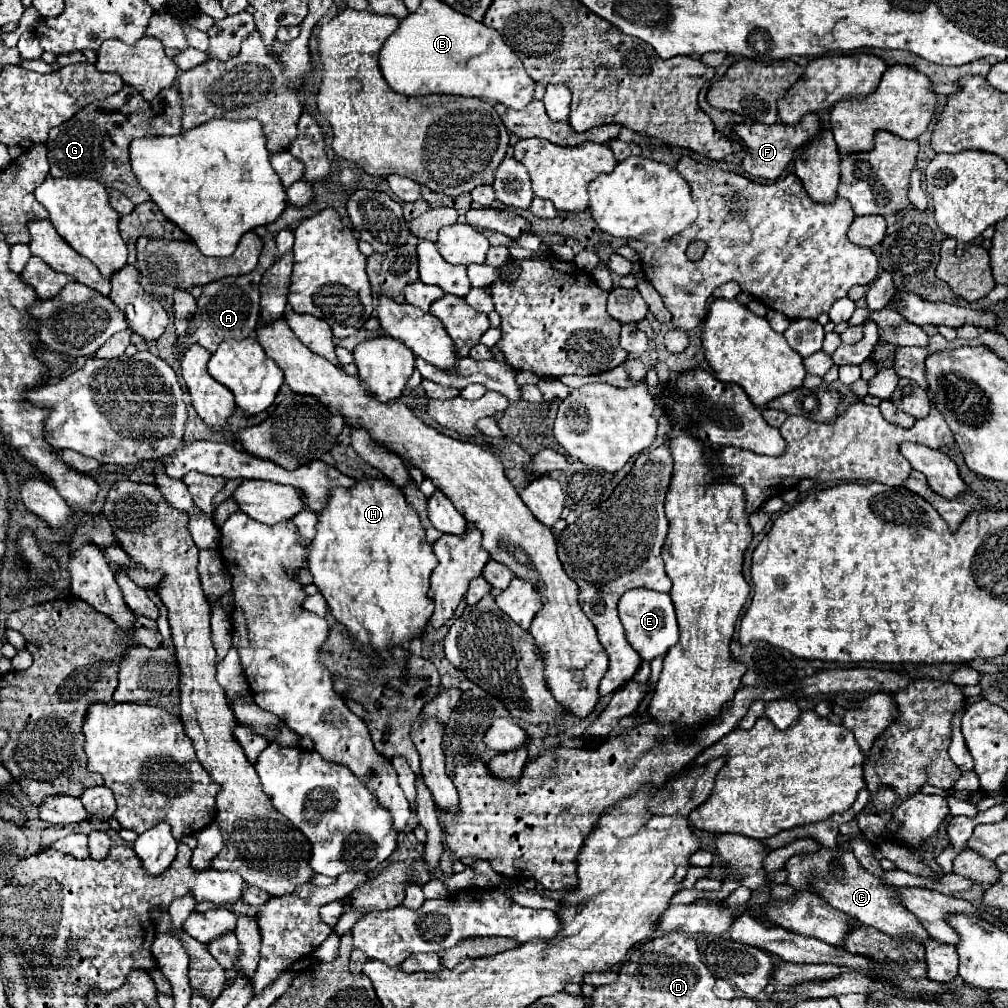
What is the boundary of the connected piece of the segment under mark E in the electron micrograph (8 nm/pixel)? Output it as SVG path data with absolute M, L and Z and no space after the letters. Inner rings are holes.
M631 589L619 601L619 617L625 627L627 643L639 653L643 661L653 661L655 657L665 655L679 639L675 609L667 593L657 593L649 589Z

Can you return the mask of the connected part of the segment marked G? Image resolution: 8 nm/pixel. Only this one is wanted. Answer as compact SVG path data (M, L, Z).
M125 85L119 93L95 101L79 111L71 121L53 127L49 131L47 157L53 177L89 177L99 181L107 189L119 189L135 205L149 201L149 193L139 185L131 163L129 145L137 137L153 135L179 135L181 129L181 97L179 91L169 87L161 91L153 101L143 101L143 97Z

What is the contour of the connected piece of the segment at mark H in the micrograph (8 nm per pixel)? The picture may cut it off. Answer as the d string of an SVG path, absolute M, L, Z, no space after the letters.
M363 479L363 481L357 481L353 487L333 487L331 493L329 493L329 501L327 501L327 507L319 513L319 523L317 523L317 535L311 543L311 551L309 551L309 557L307 557L307 569L313 577L313 585L317 585L317 589L321 591L321 595L325 597L333 617L343 623L351 637L363 645L365 651L375 651L381 659L387 659L387 653L391 653L391 647L395 645L407 645L409 641L413 641L415 637L421 637L421 631L427 627L431 615L433 615L433 603L429 603L427 599L427 591L429 591L429 577L435 569L435 553L433 553L433 547L427 543L425 539L425 529L419 521L419 515L415 513L415 509L411 505L407 505L407 499L403 495L403 491L387 481L381 481L381 479Z

